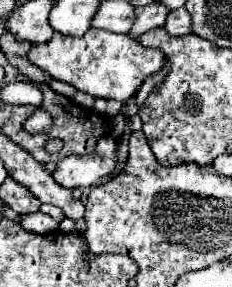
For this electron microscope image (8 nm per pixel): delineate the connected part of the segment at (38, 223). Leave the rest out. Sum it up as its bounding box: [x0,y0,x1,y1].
[19,213,59,233]

